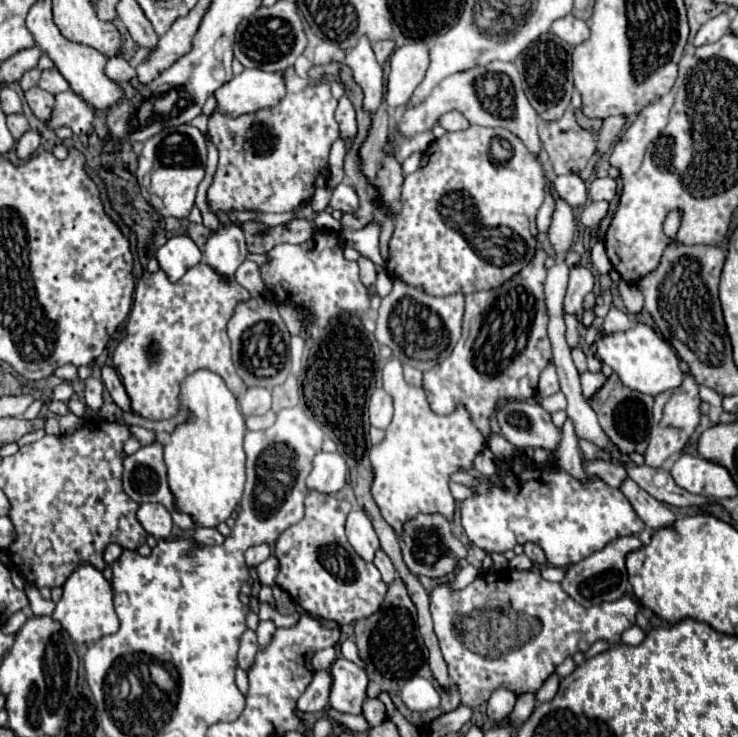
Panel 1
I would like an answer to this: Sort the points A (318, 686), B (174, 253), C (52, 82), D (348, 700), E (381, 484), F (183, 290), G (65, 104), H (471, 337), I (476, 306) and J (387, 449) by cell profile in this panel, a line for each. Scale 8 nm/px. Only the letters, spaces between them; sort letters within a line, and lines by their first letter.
A
B
C
D
E J
F
G
H I

